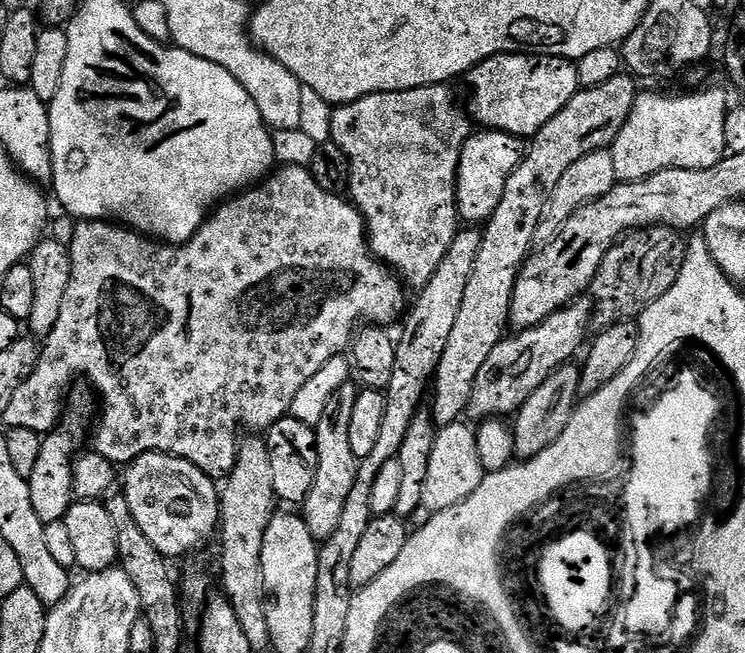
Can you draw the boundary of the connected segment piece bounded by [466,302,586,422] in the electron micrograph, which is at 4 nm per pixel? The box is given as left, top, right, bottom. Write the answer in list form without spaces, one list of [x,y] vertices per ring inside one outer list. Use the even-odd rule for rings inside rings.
[[[573,302],[550,314],[550,318],[546,318],[538,326],[512,334],[516,336],[505,335],[497,340],[486,362],[482,362],[478,378],[474,378],[466,409],[467,419],[483,422],[515,414],[524,405],[526,398],[530,398],[530,394],[534,394],[534,390],[538,390],[538,386],[542,386],[542,382],[550,378],[552,372],[573,359],[572,355],[580,348],[580,331],[584,324],[586,328],[585,305],[583,308],[580,302]]]

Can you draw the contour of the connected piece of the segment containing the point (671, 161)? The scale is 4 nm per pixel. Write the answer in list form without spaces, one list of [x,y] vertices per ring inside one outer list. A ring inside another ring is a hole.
[[[712,88],[709,92],[700,92],[697,96],[644,96],[637,95],[636,105],[632,107],[632,112],[628,120],[620,128],[620,133],[616,135],[616,140],[610,145],[610,157],[612,169],[617,181],[631,182],[634,180],[644,180],[648,176],[654,175],[662,170],[671,168],[684,169],[692,172],[696,168],[705,167],[704,151],[708,148],[708,143],[718,136],[718,116],[716,112],[723,113],[724,92],[720,88]]]

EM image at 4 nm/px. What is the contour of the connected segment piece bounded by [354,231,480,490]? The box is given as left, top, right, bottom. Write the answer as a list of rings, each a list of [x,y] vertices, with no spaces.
[[[461,231],[449,246],[442,262],[438,262],[438,268],[434,270],[430,280],[419,289],[417,296],[420,297],[417,298],[416,305],[407,309],[402,320],[404,329],[400,332],[400,341],[397,342],[396,353],[392,356],[392,369],[388,372],[388,388],[386,387],[382,422],[378,426],[378,442],[374,442],[374,450],[370,450],[370,454],[359,461],[358,471],[354,476],[357,489],[371,489],[380,468],[388,459],[399,453],[400,446],[417,415],[416,402],[422,384],[433,379],[440,355],[446,346],[446,338],[450,336],[454,318],[458,316],[458,306],[462,304],[462,294],[465,293],[466,282],[479,245],[480,241],[475,235]]]

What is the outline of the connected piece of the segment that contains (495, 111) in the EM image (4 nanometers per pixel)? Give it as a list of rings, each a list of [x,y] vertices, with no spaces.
[[[501,54],[483,60],[474,72],[481,76],[481,80],[476,84],[476,101],[472,108],[484,123],[481,125],[517,138],[535,136],[581,88],[573,61],[557,60],[555,56]]]

